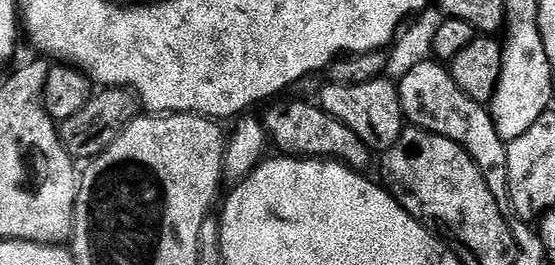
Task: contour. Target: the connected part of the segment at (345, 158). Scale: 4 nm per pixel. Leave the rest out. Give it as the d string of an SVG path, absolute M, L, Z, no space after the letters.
M284 101L273 102L267 108L269 111L262 115L262 122L265 131L268 132L269 140L284 150L281 152L305 159L327 157L353 169L364 169L364 166L374 159L373 152L368 150L368 146L358 137L358 133L346 129L346 125L342 125L342 121L329 115L323 106L315 107L312 103L280 102Z

